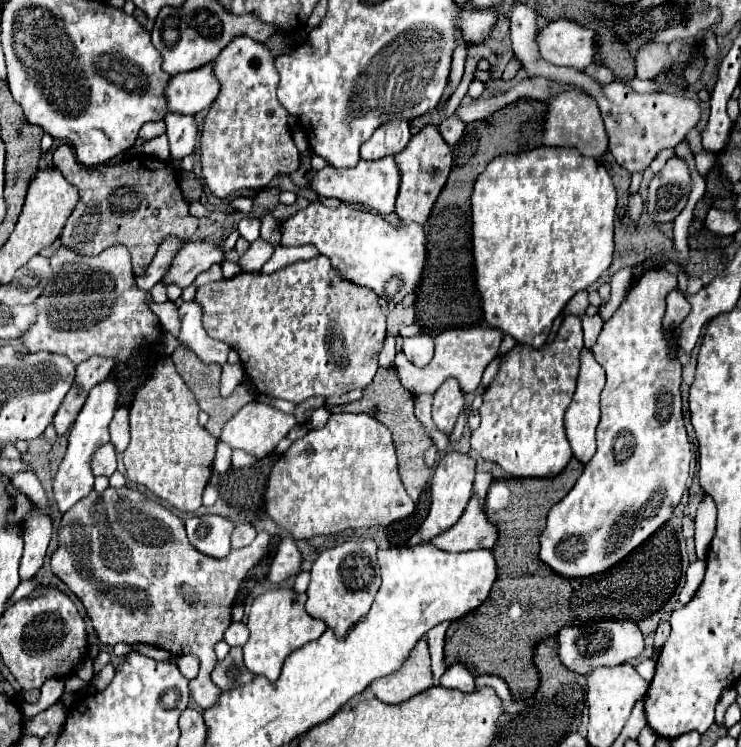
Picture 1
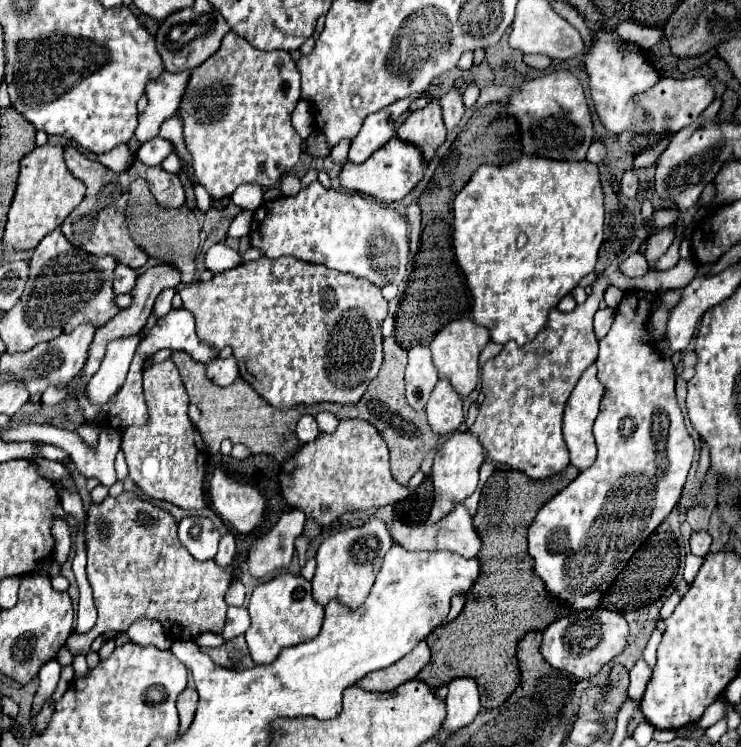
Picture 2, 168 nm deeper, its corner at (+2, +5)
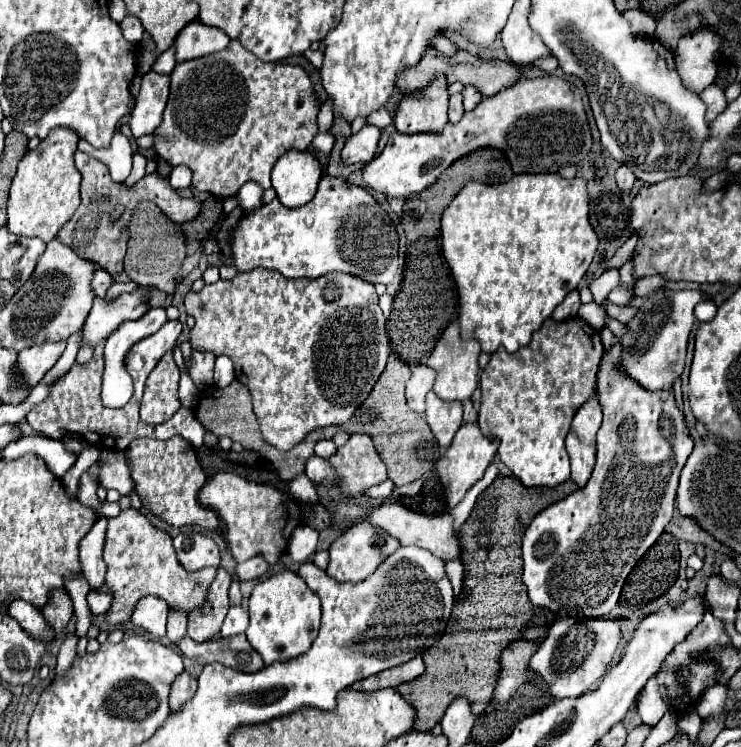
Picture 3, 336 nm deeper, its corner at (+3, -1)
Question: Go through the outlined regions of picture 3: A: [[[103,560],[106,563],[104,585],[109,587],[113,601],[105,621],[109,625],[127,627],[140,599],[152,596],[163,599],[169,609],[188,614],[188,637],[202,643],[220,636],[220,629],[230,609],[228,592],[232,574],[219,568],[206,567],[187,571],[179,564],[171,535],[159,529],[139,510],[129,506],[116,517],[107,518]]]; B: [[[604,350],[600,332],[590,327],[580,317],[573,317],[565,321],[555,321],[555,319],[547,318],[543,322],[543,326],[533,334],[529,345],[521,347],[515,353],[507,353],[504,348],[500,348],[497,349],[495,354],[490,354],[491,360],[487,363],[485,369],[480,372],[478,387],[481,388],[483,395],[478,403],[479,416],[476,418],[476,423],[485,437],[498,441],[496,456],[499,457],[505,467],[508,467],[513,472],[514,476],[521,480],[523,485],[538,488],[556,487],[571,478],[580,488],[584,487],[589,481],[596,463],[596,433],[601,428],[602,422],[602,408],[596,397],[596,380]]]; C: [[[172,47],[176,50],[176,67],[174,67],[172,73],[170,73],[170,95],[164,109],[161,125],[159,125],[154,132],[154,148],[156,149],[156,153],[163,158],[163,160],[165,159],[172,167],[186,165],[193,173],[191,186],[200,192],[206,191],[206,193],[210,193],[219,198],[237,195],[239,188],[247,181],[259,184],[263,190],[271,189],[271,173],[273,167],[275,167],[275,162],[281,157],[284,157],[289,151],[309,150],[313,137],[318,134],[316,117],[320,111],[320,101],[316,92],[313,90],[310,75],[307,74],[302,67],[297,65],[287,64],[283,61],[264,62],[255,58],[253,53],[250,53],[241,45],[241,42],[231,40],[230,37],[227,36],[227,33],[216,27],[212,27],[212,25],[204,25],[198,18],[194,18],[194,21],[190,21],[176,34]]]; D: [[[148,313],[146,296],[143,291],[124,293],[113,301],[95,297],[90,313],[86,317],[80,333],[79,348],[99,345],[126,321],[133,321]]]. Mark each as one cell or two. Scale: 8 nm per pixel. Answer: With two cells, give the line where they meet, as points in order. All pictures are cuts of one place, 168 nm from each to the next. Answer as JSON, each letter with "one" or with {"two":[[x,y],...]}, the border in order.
{"A":{"two":[[216,568],[205,603],[200,609],[195,609],[188,614]]},"B":{"two":[[595,396],[591,395],[574,412],[563,441],[569,458],[570,477]]},"C":{"two":[[231,40],[221,50],[176,64]]},"D":"one"}

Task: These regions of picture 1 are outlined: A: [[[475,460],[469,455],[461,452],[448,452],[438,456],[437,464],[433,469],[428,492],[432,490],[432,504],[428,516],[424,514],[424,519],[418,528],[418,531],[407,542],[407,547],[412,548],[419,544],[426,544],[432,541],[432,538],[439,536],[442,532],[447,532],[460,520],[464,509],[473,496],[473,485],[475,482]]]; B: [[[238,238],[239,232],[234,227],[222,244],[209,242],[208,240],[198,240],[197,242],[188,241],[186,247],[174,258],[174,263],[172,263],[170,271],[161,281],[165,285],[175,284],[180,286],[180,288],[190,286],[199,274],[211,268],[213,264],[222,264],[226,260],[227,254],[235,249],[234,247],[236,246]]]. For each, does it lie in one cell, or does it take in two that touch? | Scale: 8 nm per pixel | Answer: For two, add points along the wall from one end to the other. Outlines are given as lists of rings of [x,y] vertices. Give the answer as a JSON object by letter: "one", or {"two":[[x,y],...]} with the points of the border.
{"A":"one","B":"one"}

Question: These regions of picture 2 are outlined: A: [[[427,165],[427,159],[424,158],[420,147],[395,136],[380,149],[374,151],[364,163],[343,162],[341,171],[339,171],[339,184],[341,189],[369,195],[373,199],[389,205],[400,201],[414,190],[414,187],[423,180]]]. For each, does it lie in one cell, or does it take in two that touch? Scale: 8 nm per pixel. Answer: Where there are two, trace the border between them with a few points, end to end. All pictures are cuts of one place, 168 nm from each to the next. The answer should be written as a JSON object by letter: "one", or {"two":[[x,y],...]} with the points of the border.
{"A":"one"}

